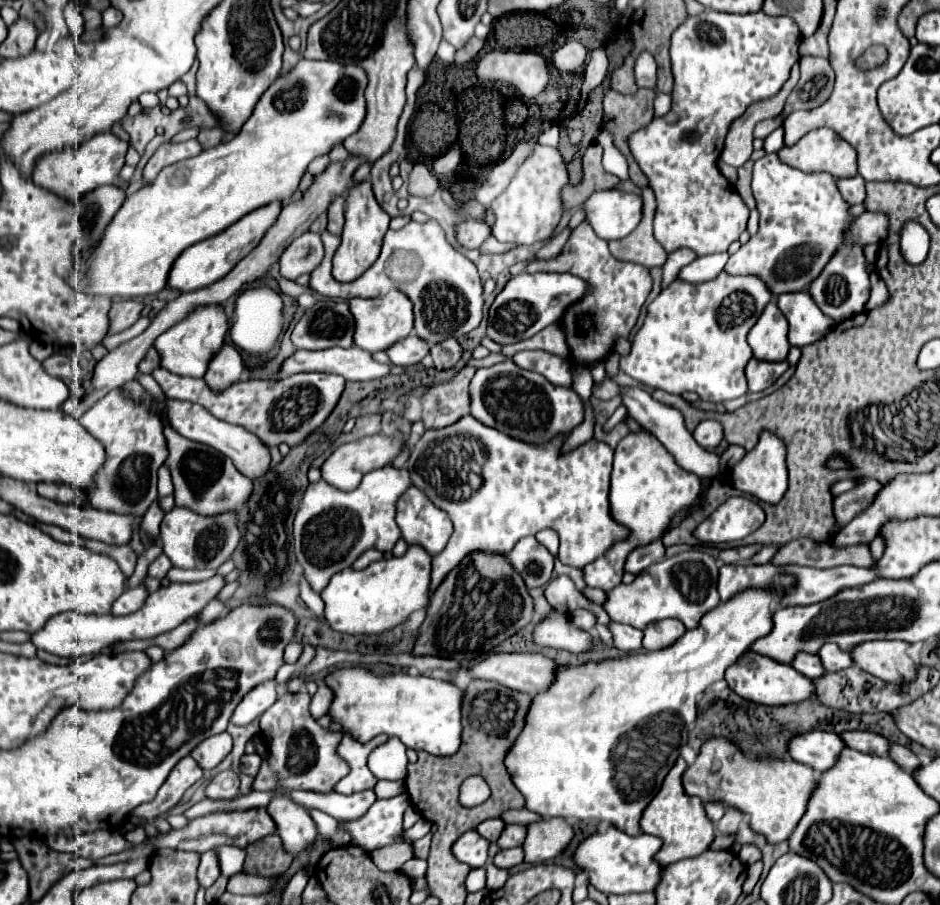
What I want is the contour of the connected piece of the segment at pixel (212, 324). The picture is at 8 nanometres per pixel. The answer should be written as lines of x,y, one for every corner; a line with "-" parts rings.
209,304
209,306
195,308
193,312
189,312
183,320
179,320
173,328
163,332
155,340
155,348
161,354
161,366
175,374
181,374
181,376
201,378
205,374
205,368
207,368
209,360
213,358
213,354
221,348
227,330
229,330
229,324
227,324
223,306

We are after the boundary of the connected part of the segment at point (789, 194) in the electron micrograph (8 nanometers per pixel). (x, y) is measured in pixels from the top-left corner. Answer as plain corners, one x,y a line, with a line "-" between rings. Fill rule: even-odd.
765,154
753,168
753,196
761,216
759,232
729,258
725,272
759,276
773,296
809,290
811,282
845,244
855,220
849,212
851,206
839,194
837,178
829,172
801,172
781,162
777,154

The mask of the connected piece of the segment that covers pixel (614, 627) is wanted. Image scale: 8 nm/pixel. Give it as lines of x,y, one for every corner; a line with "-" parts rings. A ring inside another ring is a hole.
611,622
609,630
613,632
615,646
617,646
623,654
635,654
635,652
641,650
641,636
643,636
641,630
633,628
633,626
617,624
617,622

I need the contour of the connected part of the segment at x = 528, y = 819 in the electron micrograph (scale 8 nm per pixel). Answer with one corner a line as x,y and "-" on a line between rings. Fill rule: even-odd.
527,808
521,810
507,810
501,814
501,820
505,820
505,824
521,824
521,826
529,826
533,824
533,820
541,820
541,816
533,814

